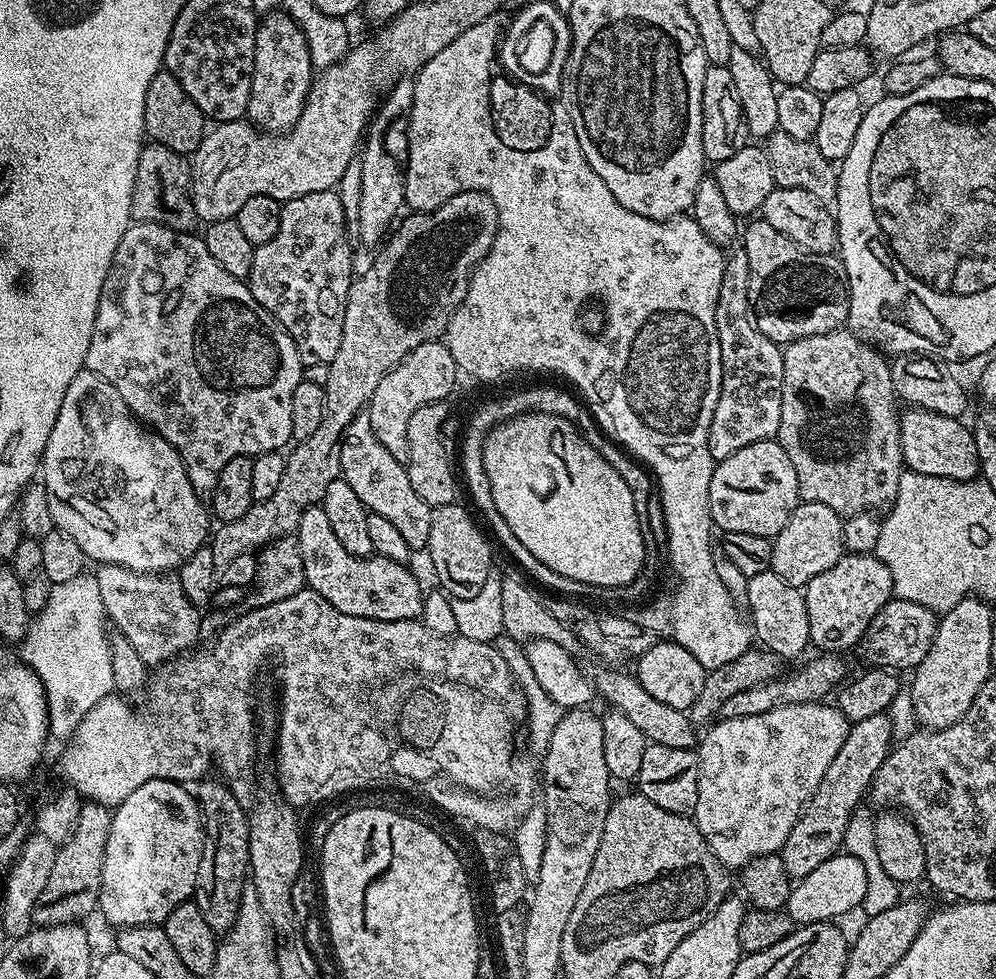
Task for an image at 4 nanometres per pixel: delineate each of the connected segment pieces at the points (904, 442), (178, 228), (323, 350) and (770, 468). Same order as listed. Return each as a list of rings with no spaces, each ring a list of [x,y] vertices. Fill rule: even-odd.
[[[909,407],[900,412],[900,445],[902,446],[903,467],[909,472],[930,474],[938,478],[954,478],[955,480],[974,480],[980,476],[980,459],[978,446],[972,437],[972,428],[964,425],[963,419],[954,416],[943,416],[927,412],[921,408]]]
[[[155,142],[145,143],[138,158],[138,174],[134,178],[132,215],[137,221],[161,224],[176,232],[192,232],[198,217],[192,205],[192,173],[181,153]]]
[[[335,191],[304,194],[302,198],[283,201],[282,222],[278,226],[278,234],[274,234],[274,238],[270,238],[270,242],[256,245],[254,266],[250,266],[250,274],[246,283],[259,304],[284,327],[286,334],[292,339],[294,346],[298,350],[301,365],[304,366],[314,363],[329,364],[334,358],[334,354],[338,354],[338,346],[342,342],[342,322],[346,318],[346,298],[350,294],[350,286],[354,279],[354,271],[352,272],[352,244],[348,241],[348,232],[350,236],[349,224],[350,222],[344,217],[340,197]]]
[[[773,438],[742,446],[730,458],[719,461],[710,478],[710,514],[713,525],[721,533],[758,534],[769,538],[778,534],[801,503],[798,474],[782,450],[779,439]]]

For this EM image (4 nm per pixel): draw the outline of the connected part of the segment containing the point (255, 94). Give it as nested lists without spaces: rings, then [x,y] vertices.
[[[283,10],[267,13],[256,25],[254,70],[247,119],[261,132],[286,134],[295,126],[304,109],[305,100],[300,96],[300,82],[312,82],[313,79],[310,46],[306,42],[304,31]]]

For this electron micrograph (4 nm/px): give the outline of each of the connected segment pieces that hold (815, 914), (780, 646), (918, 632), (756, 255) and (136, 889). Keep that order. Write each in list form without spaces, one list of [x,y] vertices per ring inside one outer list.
[[[837,854],[822,862],[815,870],[810,870],[806,878],[795,881],[788,899],[786,910],[793,925],[823,924],[839,921],[839,916],[852,912],[863,905],[866,898],[866,866],[858,858],[847,854]]]
[[[769,570],[748,578],[746,612],[750,617],[750,627],[755,639],[759,643],[761,640],[765,644],[763,647],[769,653],[773,652],[773,654],[771,653],[773,657],[781,656],[784,660],[792,660],[795,656],[803,657],[805,655],[803,652],[809,651],[810,618],[806,618],[806,602],[803,591],[790,586],[790,582],[782,582],[782,578],[778,578],[778,574]]]
[[[890,599],[886,606],[882,606],[882,610],[878,610],[878,614],[874,614],[870,626],[866,626],[858,645],[858,653],[865,660],[865,665],[874,668],[914,670],[922,658],[926,658],[934,642],[937,623],[937,613],[931,612],[926,606],[918,606],[918,602]]]
[[[762,218],[743,229],[742,250],[750,262],[748,306],[758,330],[776,344],[787,346],[795,340],[826,334],[843,328],[848,322],[848,275],[839,255],[808,252],[798,247],[786,234],[774,230]]]
[[[151,780],[138,786],[130,798],[115,805],[112,812],[112,825],[110,834],[106,838],[106,858],[102,862],[102,886],[100,887],[100,902],[98,905],[99,915],[104,915],[110,923],[116,924],[117,929],[137,928],[143,924],[163,925],[164,919],[174,910],[174,906],[185,903],[192,891],[197,891],[198,881],[202,876],[202,861],[206,856],[206,837],[204,835],[204,820],[200,817],[200,804],[196,801],[195,795],[185,785],[177,784],[175,780]]]

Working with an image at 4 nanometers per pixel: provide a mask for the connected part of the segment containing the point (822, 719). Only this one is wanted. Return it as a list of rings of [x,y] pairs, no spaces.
[[[817,702],[815,704],[782,706],[770,710],[766,714],[754,714],[751,718],[717,719],[707,729],[709,732],[705,736],[703,733],[698,744],[700,769],[698,770],[698,802],[696,803],[694,819],[702,838],[706,838],[706,842],[718,858],[718,862],[722,862],[725,868],[729,870],[739,870],[751,862],[754,856],[765,856],[771,852],[779,853],[786,842],[786,838],[790,838],[790,830],[794,830],[794,822],[798,822],[800,811],[808,803],[809,798],[814,794],[814,790],[818,790],[818,782],[822,782],[822,774],[826,774],[826,766],[830,766],[830,762],[834,762],[834,754],[838,754],[838,750],[842,750],[842,742],[846,742],[849,727],[850,721],[840,713],[839,708],[828,702]]]

